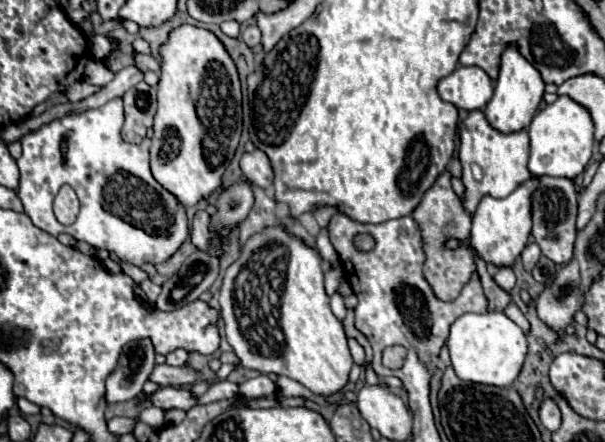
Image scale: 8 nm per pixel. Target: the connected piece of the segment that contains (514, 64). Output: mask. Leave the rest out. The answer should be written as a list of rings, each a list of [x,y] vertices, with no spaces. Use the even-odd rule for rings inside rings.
[[[509,46],[501,56],[501,70],[499,70],[493,98],[489,100],[489,104],[483,110],[489,126],[493,126],[497,132],[503,132],[503,134],[525,130],[531,124],[531,120],[543,100],[543,88],[545,88],[545,84],[541,80],[541,74],[517,52],[515,46]]]

